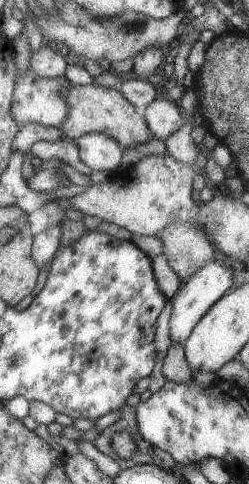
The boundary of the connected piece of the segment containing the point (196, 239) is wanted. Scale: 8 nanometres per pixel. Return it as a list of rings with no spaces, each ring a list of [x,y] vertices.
[[[174,222],[166,225],[156,236],[163,243],[172,269],[182,281],[188,281],[204,264],[216,260],[213,245],[205,232],[195,224]]]

